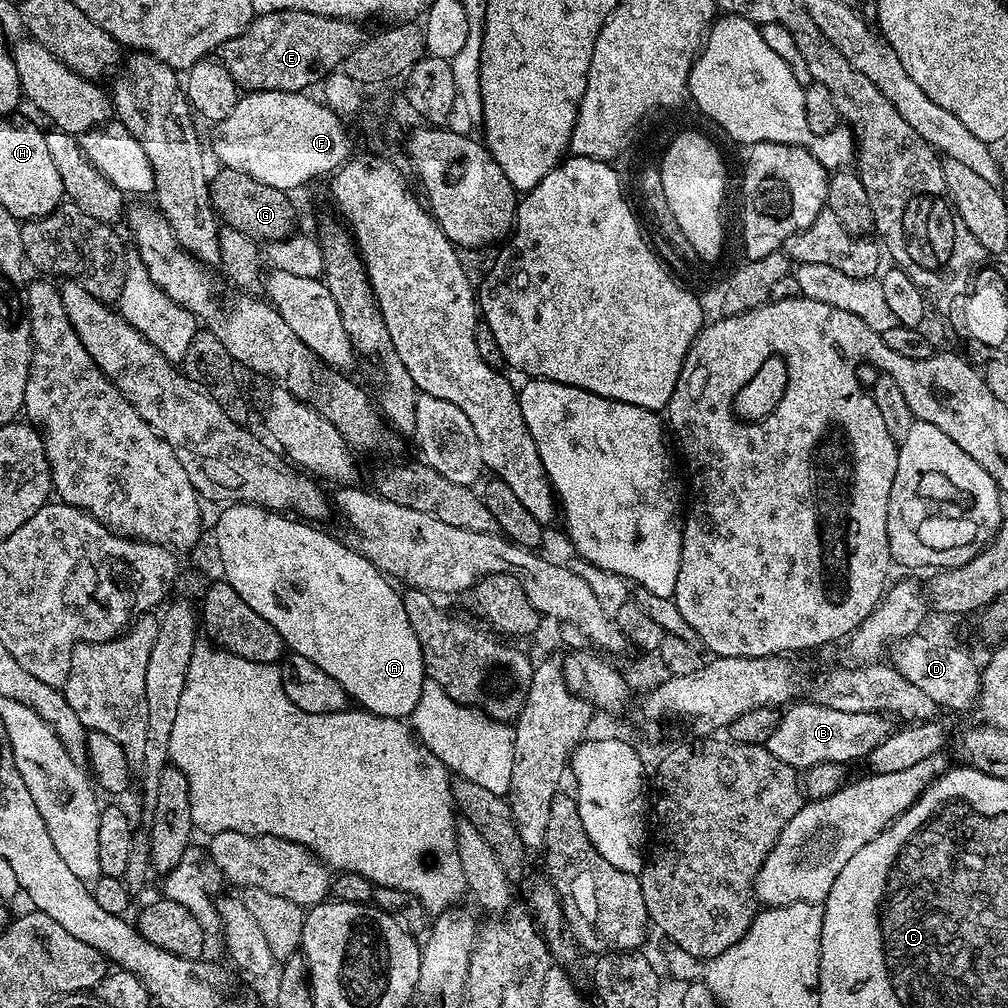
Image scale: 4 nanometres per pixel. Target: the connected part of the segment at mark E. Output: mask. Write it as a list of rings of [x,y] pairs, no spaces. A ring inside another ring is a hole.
[[[278,10],[262,12],[248,25],[247,30],[240,32],[238,38],[222,42],[218,49],[220,64],[234,78],[237,89],[249,92],[304,92],[311,84],[319,85],[329,72],[337,71],[344,60],[363,40],[366,32],[355,20],[339,20],[333,16],[319,16],[303,10]]]

